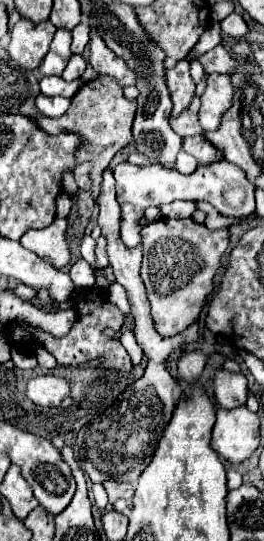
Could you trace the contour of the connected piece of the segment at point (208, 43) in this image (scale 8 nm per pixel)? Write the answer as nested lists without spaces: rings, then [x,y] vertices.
[[[210,23],[208,29],[200,35],[198,43],[194,45],[194,49],[190,51],[190,55],[188,55],[186,59],[188,59],[188,61],[194,61],[196,57],[200,57],[200,55],[204,55],[206,51],[214,49],[218,43],[220,43],[220,27],[218,27],[218,23]]]

